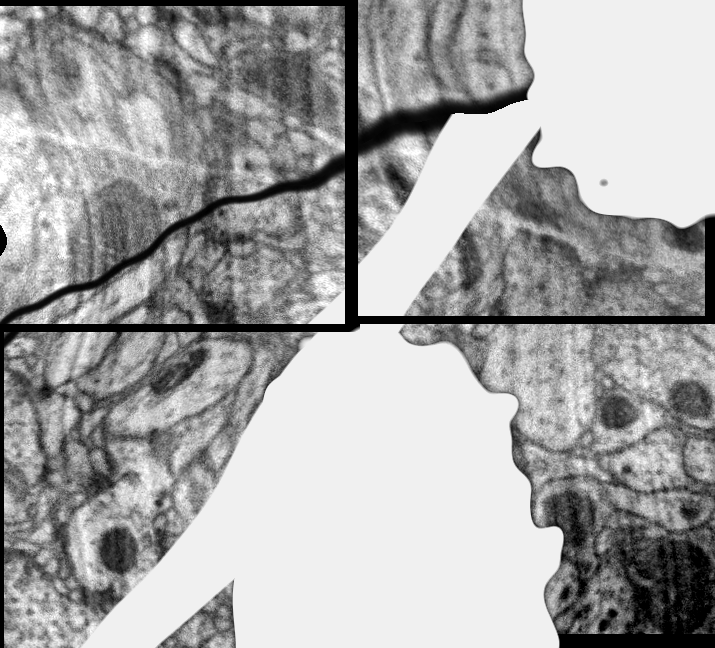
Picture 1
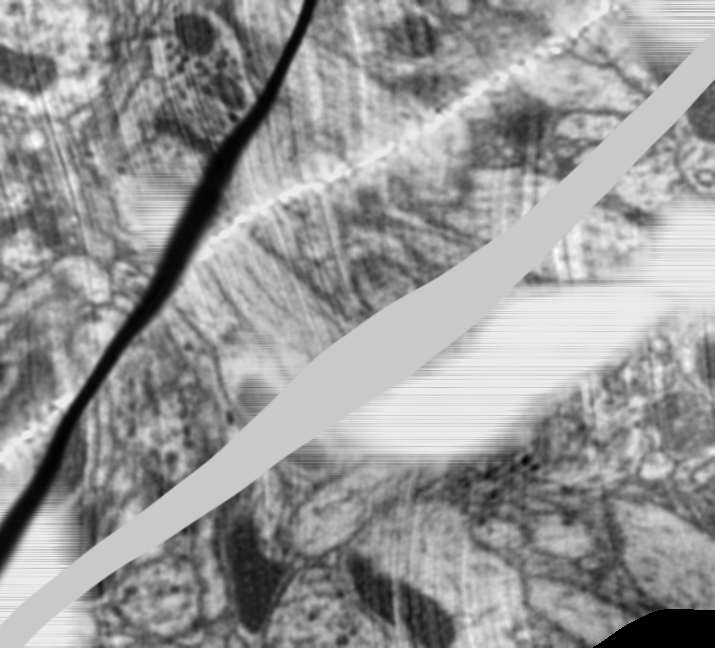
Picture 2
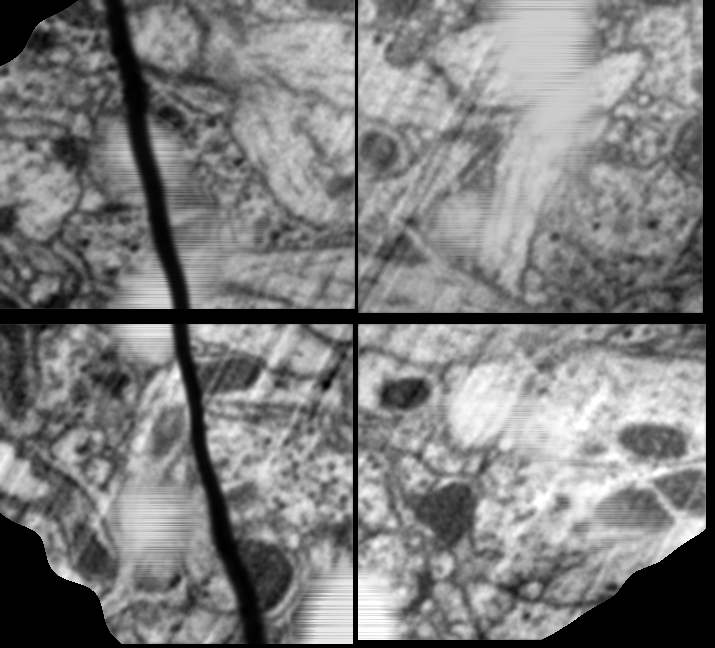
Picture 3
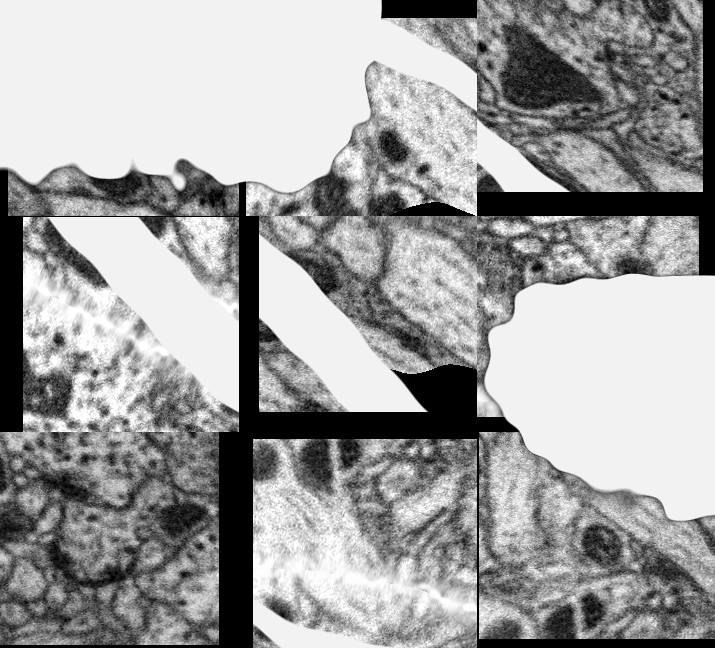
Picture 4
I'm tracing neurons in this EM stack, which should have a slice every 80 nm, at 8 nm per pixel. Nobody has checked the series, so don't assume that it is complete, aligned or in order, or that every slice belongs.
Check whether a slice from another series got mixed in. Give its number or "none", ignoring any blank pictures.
1

